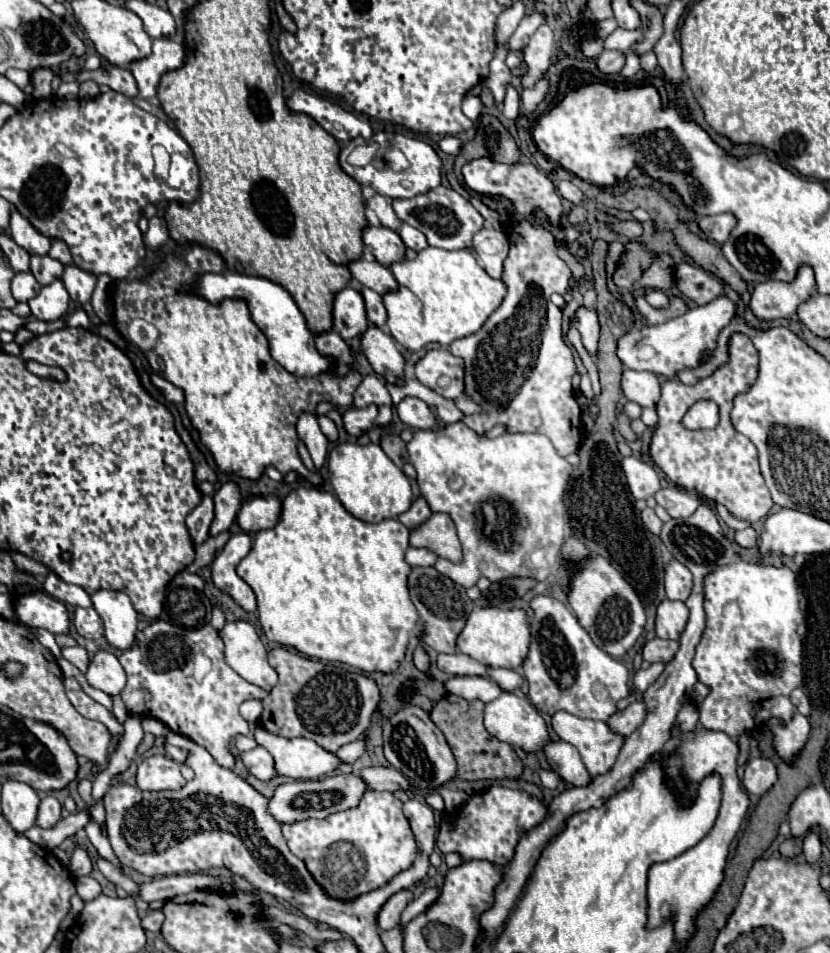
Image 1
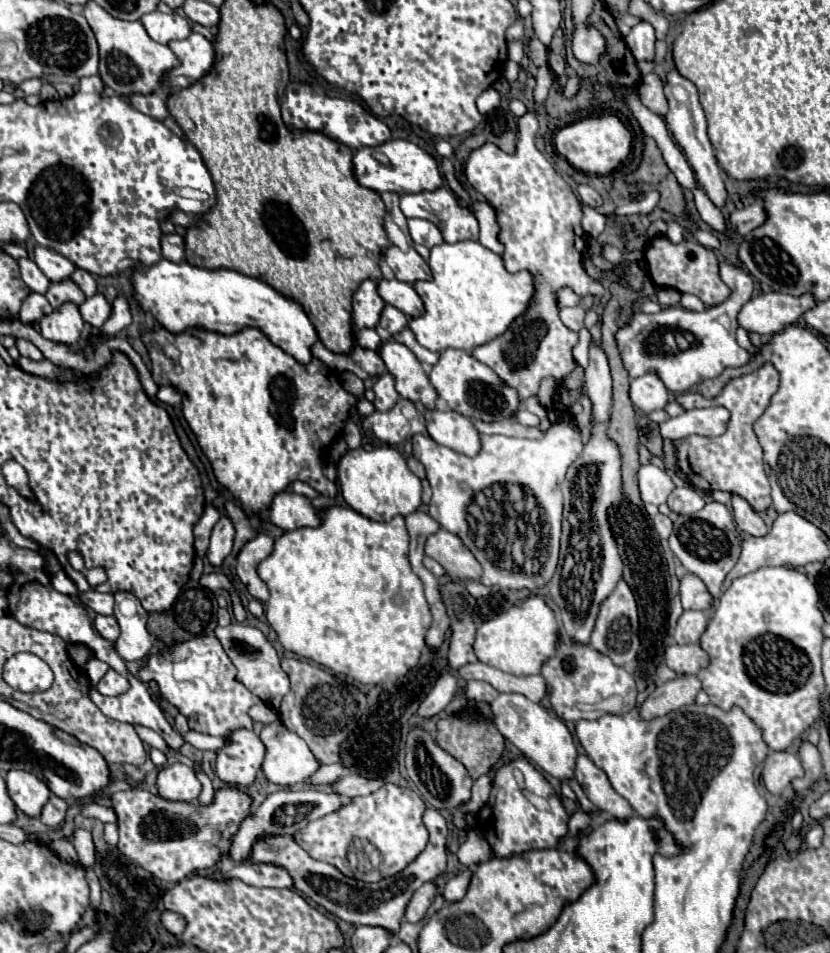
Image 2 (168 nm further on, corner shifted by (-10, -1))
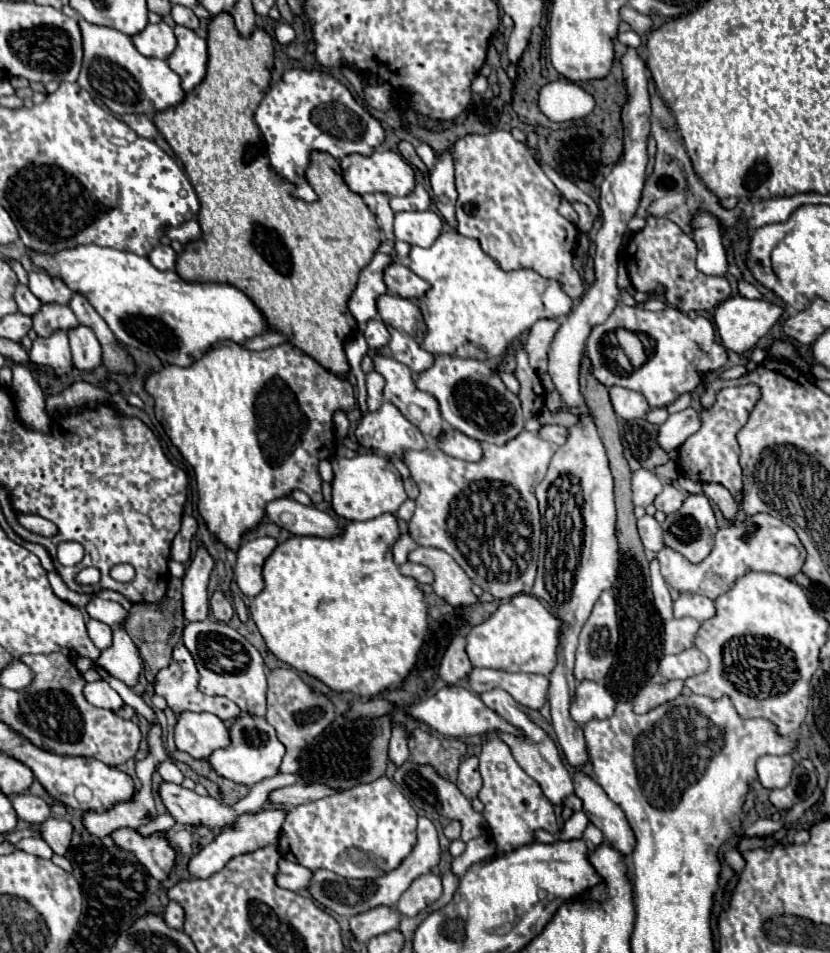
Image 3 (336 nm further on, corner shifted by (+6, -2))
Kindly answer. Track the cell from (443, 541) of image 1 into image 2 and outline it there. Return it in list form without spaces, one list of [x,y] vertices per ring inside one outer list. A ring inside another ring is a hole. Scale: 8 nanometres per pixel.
[[[438,530],[434,536],[426,540],[426,556],[438,560],[446,574],[460,582],[478,580],[482,574],[482,566],[472,556],[472,552],[462,544],[462,540],[446,530]]]

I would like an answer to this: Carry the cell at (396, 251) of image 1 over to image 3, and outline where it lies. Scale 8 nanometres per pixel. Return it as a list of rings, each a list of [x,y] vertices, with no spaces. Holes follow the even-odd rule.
[[[392,261],[384,269],[384,283],[390,293],[396,293],[404,299],[418,299],[420,295],[424,295],[424,291],[428,291],[428,283],[424,283],[424,279],[420,279],[398,261]]]

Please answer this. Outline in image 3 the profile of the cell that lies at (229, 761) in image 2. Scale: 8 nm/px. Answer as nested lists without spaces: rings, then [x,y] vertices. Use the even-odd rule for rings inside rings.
[[[190,713],[178,717],[174,741],[178,751],[186,751],[198,761],[206,761],[216,749],[230,745],[230,733],[222,719],[212,713]]]

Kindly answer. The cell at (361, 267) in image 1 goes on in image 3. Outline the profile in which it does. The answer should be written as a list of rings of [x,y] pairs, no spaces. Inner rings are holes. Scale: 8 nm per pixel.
[[[384,293],[378,297],[376,305],[378,305],[378,313],[386,325],[390,325],[398,331],[406,331],[420,341],[420,335],[424,335],[424,319],[412,299],[402,299],[398,295]]]

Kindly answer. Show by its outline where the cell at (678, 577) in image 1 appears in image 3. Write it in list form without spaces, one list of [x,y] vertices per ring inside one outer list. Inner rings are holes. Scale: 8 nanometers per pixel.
[[[680,593],[680,597],[674,601],[674,617],[694,617],[698,621],[710,619],[714,615],[714,603],[712,599],[698,595],[698,593]]]

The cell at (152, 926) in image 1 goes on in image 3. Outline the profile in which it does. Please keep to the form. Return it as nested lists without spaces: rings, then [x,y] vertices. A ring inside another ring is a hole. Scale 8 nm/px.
[[[168,903],[166,905],[166,909],[164,909],[164,921],[166,921],[166,925],[168,927],[172,927],[172,929],[182,929],[182,923],[184,923],[184,911],[182,911],[182,907],[178,905],[178,903]]]

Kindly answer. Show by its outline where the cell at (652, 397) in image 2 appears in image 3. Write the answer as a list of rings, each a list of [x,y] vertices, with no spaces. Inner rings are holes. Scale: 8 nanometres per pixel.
[[[612,387],[610,389],[610,401],[616,409],[616,415],[620,415],[622,419],[644,417],[646,411],[650,409],[650,405],[642,393],[626,389],[626,387]]]

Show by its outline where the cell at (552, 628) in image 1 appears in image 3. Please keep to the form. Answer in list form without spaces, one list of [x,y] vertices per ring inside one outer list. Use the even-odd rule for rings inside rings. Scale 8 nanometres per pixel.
[[[580,681],[576,685],[576,695],[570,705],[570,715],[578,725],[592,719],[608,719],[614,713],[616,699],[610,691],[596,681]]]

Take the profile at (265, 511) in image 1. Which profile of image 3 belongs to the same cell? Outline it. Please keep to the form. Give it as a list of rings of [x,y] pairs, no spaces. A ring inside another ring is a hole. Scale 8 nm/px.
[[[280,497],[268,503],[266,515],[292,535],[334,537],[340,533],[338,523],[328,513],[316,509],[314,505],[302,505],[290,497]]]

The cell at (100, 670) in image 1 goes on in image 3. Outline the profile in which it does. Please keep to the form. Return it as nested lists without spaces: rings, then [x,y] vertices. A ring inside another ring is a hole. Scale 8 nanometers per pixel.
[[[102,679],[94,681],[94,683],[86,683],[84,697],[94,707],[102,707],[102,709],[110,709],[110,711],[114,711],[114,709],[124,705],[120,695],[106,681],[102,681]]]

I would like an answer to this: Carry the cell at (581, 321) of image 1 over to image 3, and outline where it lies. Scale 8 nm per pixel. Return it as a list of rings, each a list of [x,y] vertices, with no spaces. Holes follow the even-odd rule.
[[[586,411],[580,415],[580,421],[568,429],[566,443],[558,447],[544,481],[536,487],[538,503],[544,503],[540,537],[540,543],[544,543],[544,547],[540,547],[538,553],[538,575],[532,593],[548,605],[556,619],[562,621],[560,641],[556,649],[558,663],[550,673],[548,699],[558,743],[572,767],[580,767],[588,759],[582,727],[568,713],[576,689],[574,655],[578,647],[578,635],[600,593],[610,589],[616,581],[620,559],[614,527],[616,509],[612,489],[614,487],[606,451],[592,415]]]

